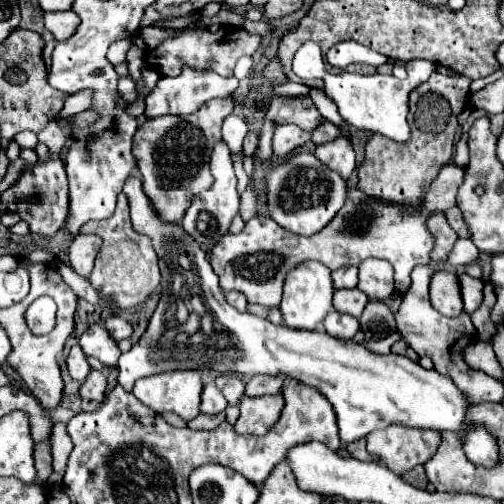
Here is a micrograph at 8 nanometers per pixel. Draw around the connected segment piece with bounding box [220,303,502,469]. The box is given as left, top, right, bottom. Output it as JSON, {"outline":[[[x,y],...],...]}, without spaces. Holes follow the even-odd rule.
{"outline":[[[226,303],[226,307],[228,307],[228,321],[220,321],[220,323],[232,335],[232,339],[236,341],[236,347],[240,347],[240,351],[244,347],[242,357],[230,365],[230,371],[242,373],[242,375],[274,375],[274,377],[284,375],[284,377],[296,379],[308,387],[314,387],[318,393],[322,393],[330,401],[330,405],[336,413],[338,435],[344,443],[352,443],[356,439],[366,437],[374,429],[386,429],[394,421],[400,421],[400,425],[412,427],[412,429],[434,429],[440,433],[456,431],[462,437],[462,447],[464,447],[468,461],[472,461],[474,465],[486,467],[486,469],[494,469],[500,463],[502,457],[500,457],[498,441],[488,431],[488,427],[484,423],[466,421],[470,401],[468,401],[468,397],[464,397],[464,393],[460,393],[460,389],[454,385],[452,377],[442,375],[436,369],[424,369],[420,363],[416,363],[404,355],[372,353],[370,349],[366,349],[362,343],[356,343],[354,339],[344,341],[344,339],[336,339],[336,337],[328,335],[326,331],[306,331],[306,329],[290,329],[286,325],[272,325],[268,319],[256,317],[252,313],[238,313],[228,303]],[[238,327],[244,327],[244,339],[236,337],[236,333],[232,331]]]}

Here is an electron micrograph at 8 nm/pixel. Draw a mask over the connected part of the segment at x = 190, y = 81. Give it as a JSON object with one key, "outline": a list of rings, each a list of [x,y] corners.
{"outline":[[[184,67],[180,75],[176,77],[160,77],[160,81],[156,83],[156,89],[152,89],[152,93],[146,97],[146,117],[160,117],[166,113],[174,113],[174,115],[188,115],[198,111],[206,101],[214,99],[214,97],[230,97],[238,87],[238,79],[236,77],[220,77],[218,73],[206,69],[206,71],[196,71],[192,67]]]}

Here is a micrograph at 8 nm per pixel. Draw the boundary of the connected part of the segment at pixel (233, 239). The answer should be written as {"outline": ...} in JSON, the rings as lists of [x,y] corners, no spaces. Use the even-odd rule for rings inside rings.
{"outline":[[[448,163],[448,169],[440,169],[444,173],[438,173],[438,177],[432,181],[430,189],[424,195],[424,201],[420,207],[400,207],[400,205],[388,205],[386,201],[376,201],[376,197],[366,197],[358,187],[348,191],[346,203],[336,213],[336,217],[312,237],[296,237],[294,233],[288,233],[286,229],[280,229],[270,217],[256,215],[252,217],[244,229],[238,235],[224,235],[220,243],[212,249],[210,261],[212,269],[220,277],[220,287],[224,291],[238,289],[246,293],[248,303],[260,303],[268,307],[280,305],[280,293],[282,283],[288,271],[292,271],[302,261],[316,259],[324,263],[330,271],[346,267],[346,265],[360,265],[366,257],[378,257],[386,259],[394,267],[394,293],[392,299],[402,297],[411,285],[412,269],[416,265],[428,265],[430,253],[434,249],[434,237],[428,233],[426,221],[432,213],[444,211],[456,205],[456,193],[458,187],[464,181],[464,169],[460,171],[458,165]],[[264,255],[264,269],[258,267],[258,259]],[[268,255],[280,255],[284,263],[280,269],[270,275],[266,271],[266,257]]]}

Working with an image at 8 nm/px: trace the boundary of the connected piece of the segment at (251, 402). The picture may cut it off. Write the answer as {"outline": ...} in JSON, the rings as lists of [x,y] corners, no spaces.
{"outline":[[[268,395],[268,397],[242,397],[240,401],[240,417],[236,421],[236,433],[240,435],[254,435],[264,437],[268,429],[280,419],[284,409],[282,395]]]}

